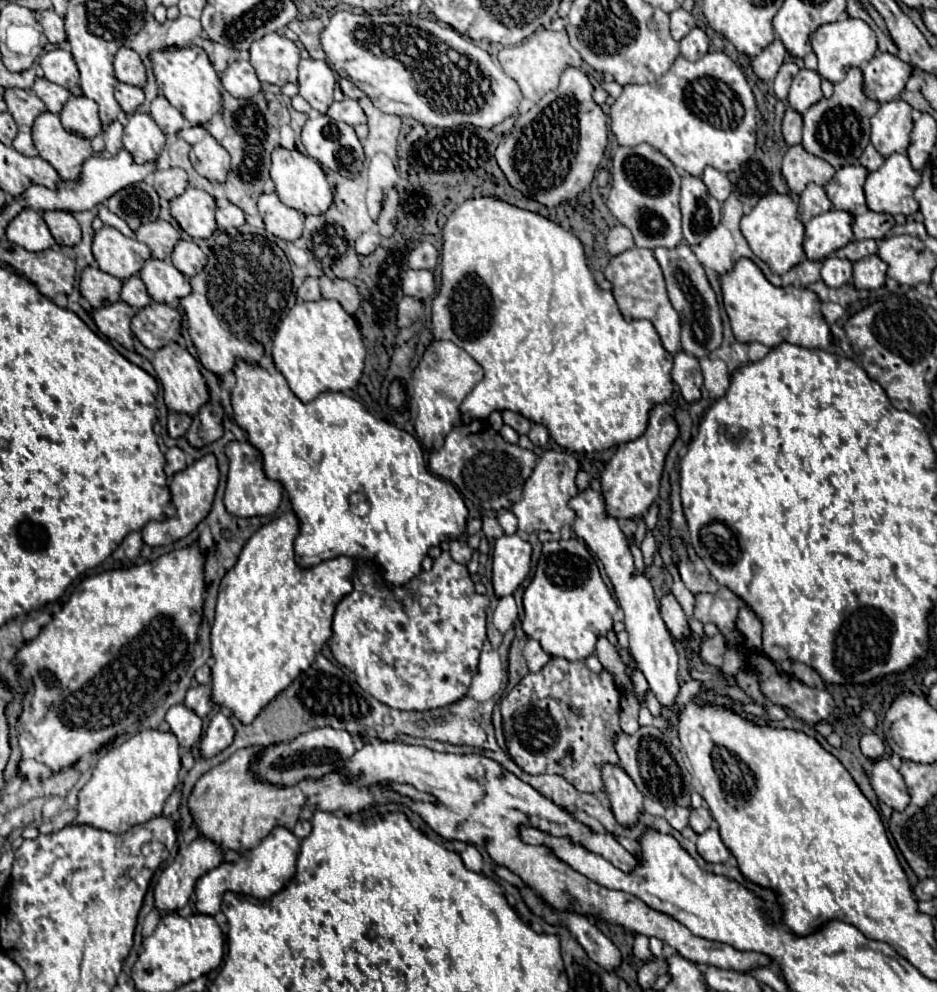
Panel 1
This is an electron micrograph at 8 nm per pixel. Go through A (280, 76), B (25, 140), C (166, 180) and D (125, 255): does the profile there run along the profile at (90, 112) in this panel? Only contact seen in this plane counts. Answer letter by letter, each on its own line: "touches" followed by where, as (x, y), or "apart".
A: apart
B: apart
C: apart
D: apart

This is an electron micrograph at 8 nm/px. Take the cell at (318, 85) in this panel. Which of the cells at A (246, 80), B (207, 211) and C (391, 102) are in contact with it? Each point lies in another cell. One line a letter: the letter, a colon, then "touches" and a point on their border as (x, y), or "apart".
A: apart
B: apart
C: touches (329, 64)

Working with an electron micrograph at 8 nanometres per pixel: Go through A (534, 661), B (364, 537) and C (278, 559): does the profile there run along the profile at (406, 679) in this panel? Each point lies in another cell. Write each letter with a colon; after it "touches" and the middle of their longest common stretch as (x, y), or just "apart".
A: apart
B: touches (383, 577)
C: touches (338, 602)

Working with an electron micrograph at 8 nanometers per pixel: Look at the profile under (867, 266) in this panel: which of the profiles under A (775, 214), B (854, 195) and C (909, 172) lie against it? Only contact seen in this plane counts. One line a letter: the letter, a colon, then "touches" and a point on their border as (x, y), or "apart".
A: apart
B: apart
C: apart

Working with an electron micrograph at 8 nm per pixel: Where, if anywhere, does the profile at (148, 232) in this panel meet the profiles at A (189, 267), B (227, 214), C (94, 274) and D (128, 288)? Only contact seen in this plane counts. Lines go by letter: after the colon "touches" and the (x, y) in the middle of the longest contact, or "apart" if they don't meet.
A: touches (173, 249)
B: apart
C: apart
D: apart

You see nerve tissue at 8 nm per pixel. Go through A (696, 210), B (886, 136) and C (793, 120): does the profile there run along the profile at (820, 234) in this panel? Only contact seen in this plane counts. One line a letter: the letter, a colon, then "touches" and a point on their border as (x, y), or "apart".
A: apart
B: apart
C: apart

